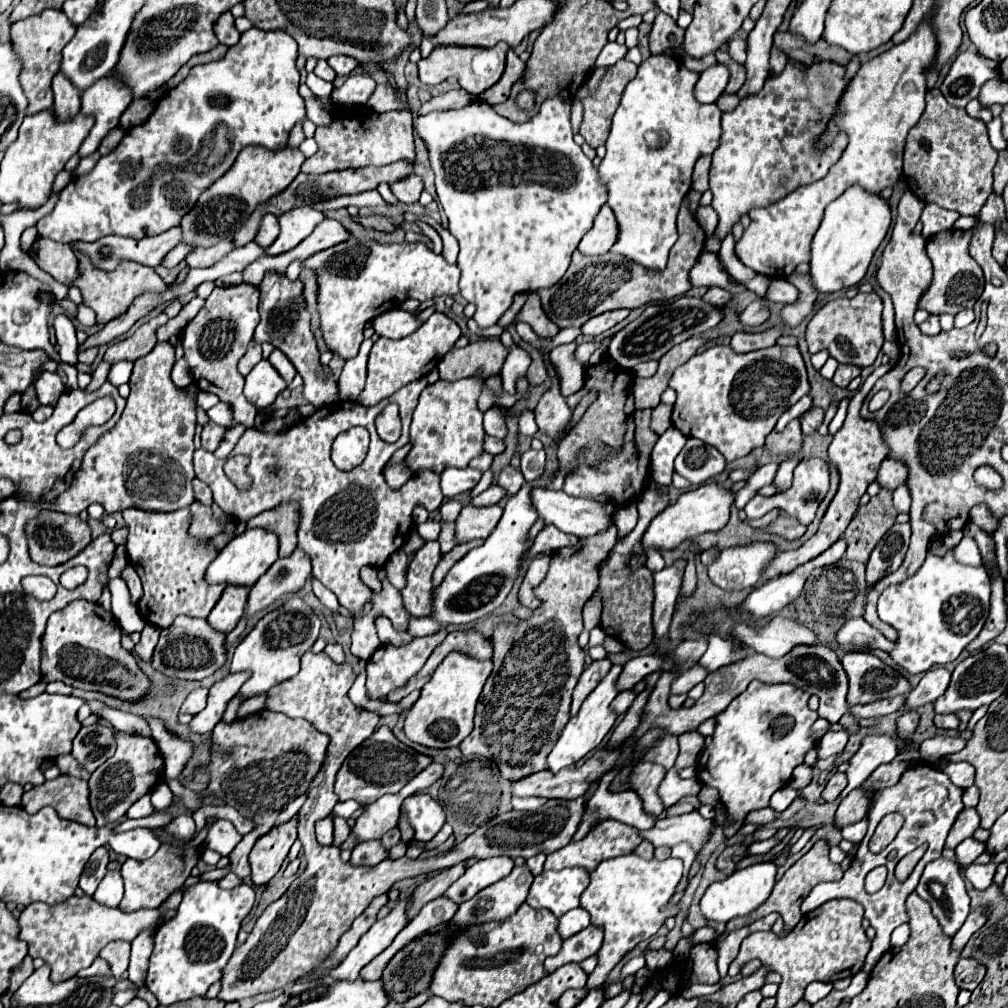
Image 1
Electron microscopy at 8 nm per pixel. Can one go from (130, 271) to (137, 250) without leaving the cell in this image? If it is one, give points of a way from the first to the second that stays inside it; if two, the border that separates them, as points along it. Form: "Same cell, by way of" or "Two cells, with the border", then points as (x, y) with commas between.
Two cells, with the border (80, 251), (91, 258), (95, 267), (105, 271), (113, 271), (121, 261), (136, 261), (141, 263), (141, 265), (155, 268)

